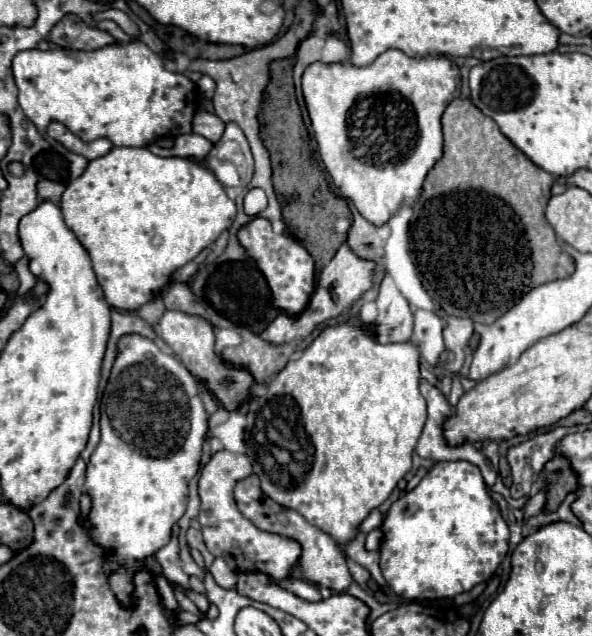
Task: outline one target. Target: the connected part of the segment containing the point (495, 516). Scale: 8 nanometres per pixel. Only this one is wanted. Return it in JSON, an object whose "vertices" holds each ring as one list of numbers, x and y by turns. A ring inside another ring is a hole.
{"vertices":[[468,461,436,463,420,485,400,497,388,511,382,523,382,545,380,545,380,569,392,591,410,601,424,599,450,599,474,585,484,583,498,569,509,549,510,531,500,515,498,505,492,501,480,469]]}

